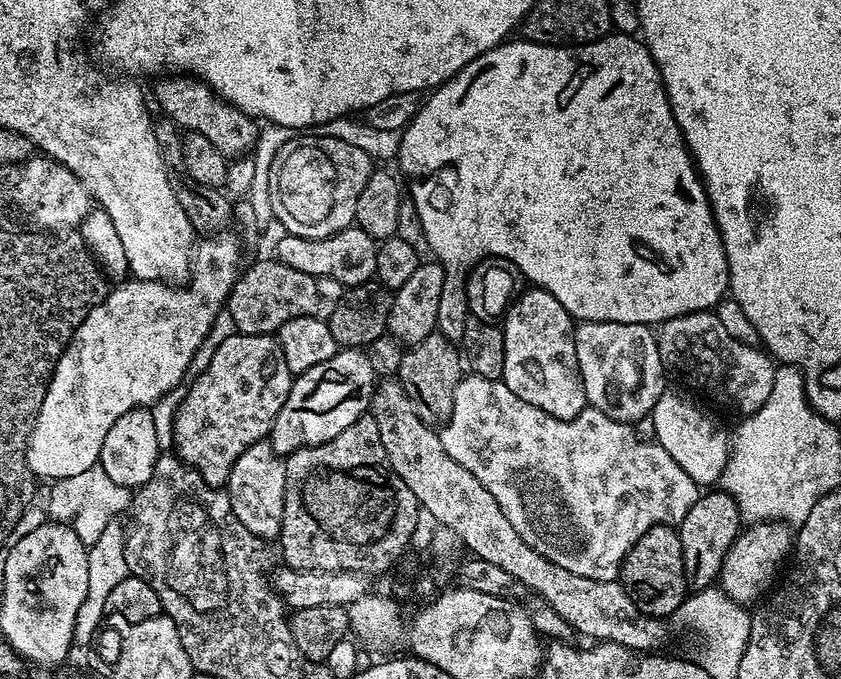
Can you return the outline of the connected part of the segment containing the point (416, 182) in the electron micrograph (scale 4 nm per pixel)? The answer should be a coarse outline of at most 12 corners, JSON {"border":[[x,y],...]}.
{"border":[[512,38],[401,131],[444,265],[576,322],[729,295],[643,39]]}

